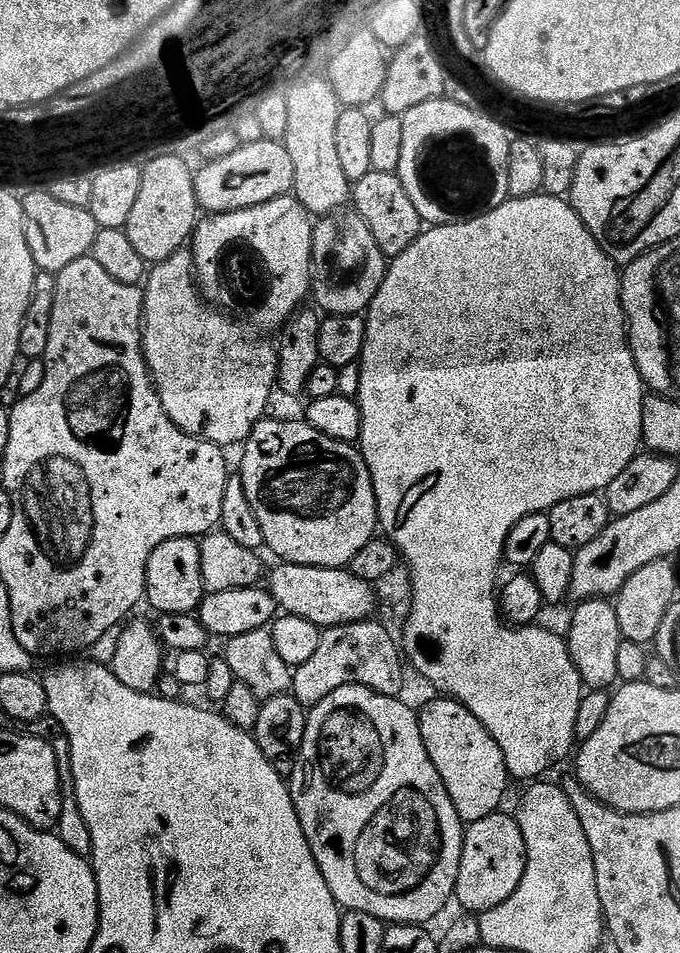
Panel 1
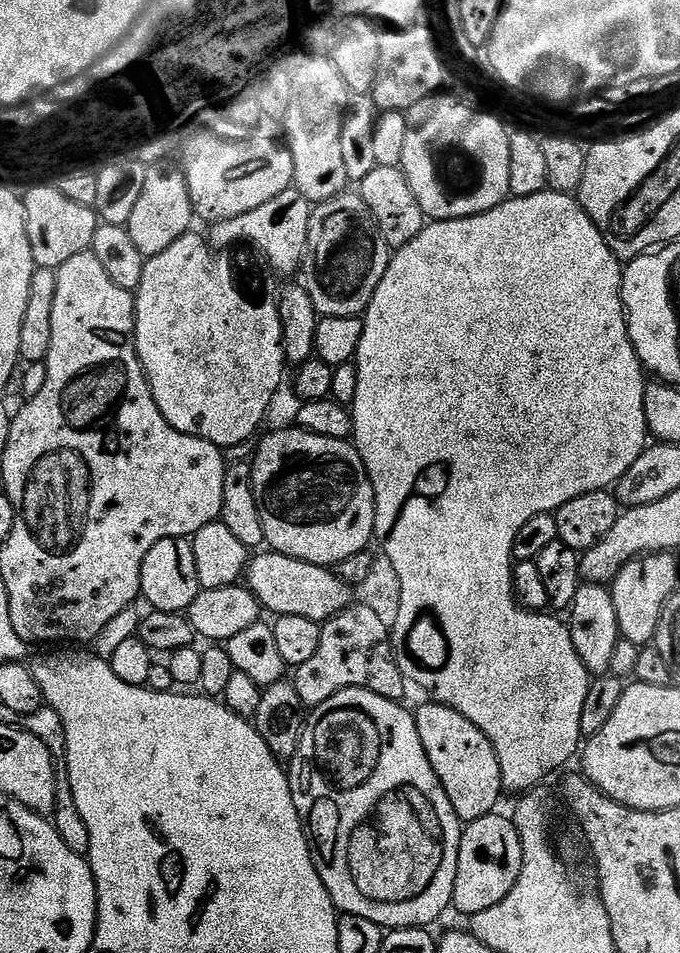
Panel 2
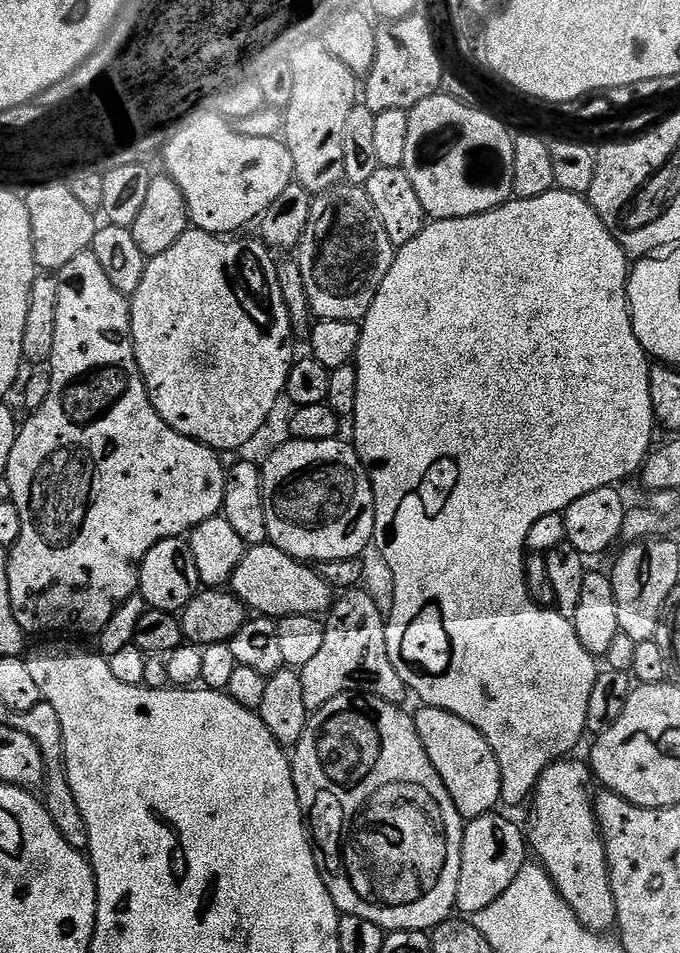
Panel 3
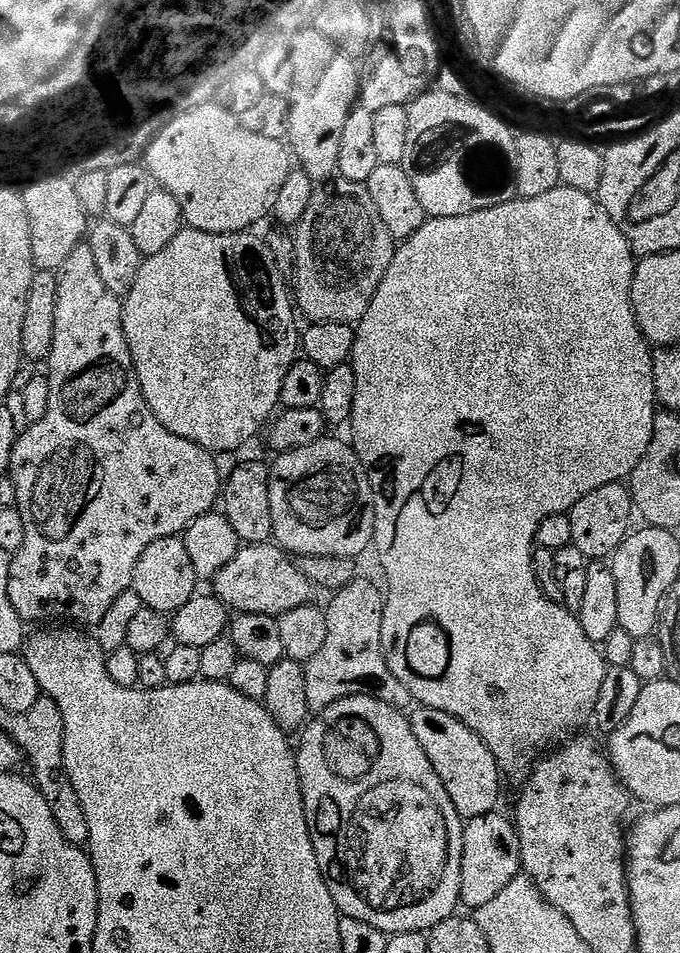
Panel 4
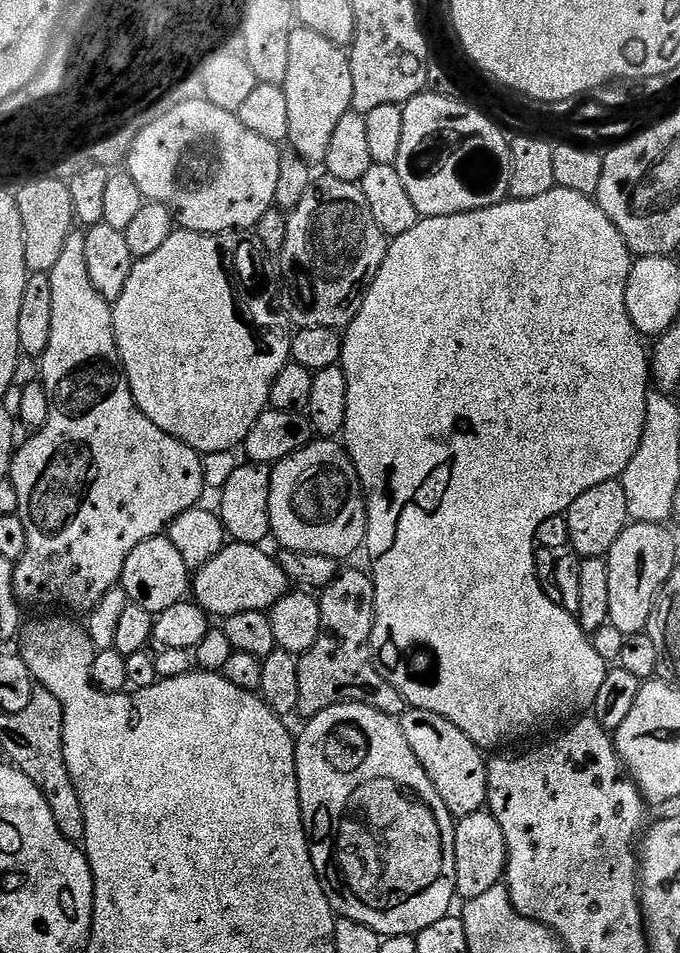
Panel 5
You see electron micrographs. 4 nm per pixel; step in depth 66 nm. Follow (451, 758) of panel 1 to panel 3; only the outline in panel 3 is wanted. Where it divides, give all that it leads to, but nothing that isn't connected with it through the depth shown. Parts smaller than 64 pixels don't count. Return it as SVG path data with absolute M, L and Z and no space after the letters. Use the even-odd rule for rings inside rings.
M420 706L417 709L417 712L414 712L414 719L418 730L418 738L422 738L422 746L430 758L434 770L438 770L438 778L442 778L458 814L465 822L476 820L479 816L489 815L495 809L492 807L497 807L500 804L502 782L500 781L498 758L494 754L494 750L490 750L486 738L482 734L478 734L478 730L474 730L474 726L470 726L470 722L458 718L458 714L450 714L441 708L427 706Z

